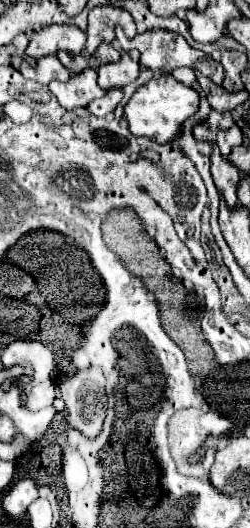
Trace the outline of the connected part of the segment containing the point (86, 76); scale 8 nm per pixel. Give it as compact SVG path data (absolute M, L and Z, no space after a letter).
M85 68L83 72L71 76L67 82L51 80L49 90L67 110L87 106L89 102L105 94L105 90L101 90L97 84L97 72L93 68Z

